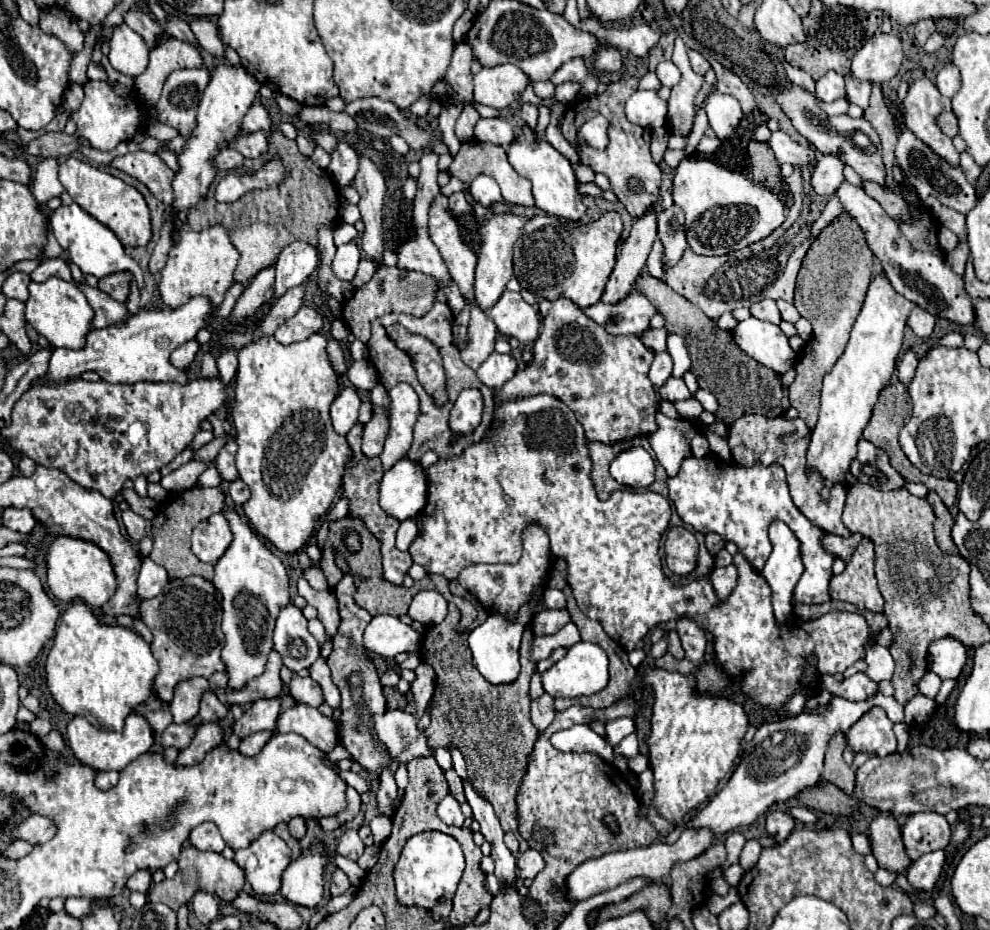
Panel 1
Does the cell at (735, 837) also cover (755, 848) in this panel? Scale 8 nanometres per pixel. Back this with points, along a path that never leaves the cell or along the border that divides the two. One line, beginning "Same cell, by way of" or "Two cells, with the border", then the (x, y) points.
Two cells, with the border (739, 863), (740, 854), (744, 849), (747, 839)

